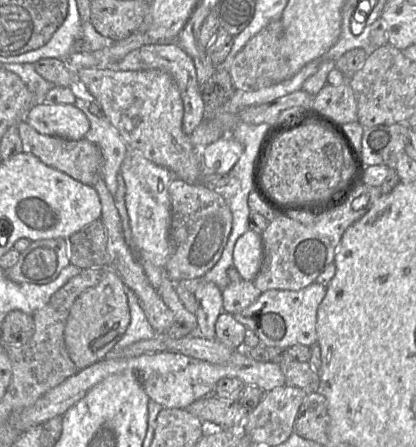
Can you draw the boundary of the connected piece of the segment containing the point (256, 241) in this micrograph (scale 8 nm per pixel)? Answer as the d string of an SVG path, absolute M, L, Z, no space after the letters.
M252 230L242 234L233 250L233 266L242 280L253 281L260 271L263 259L261 236Z

